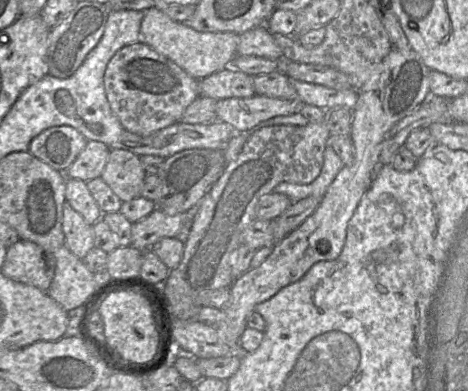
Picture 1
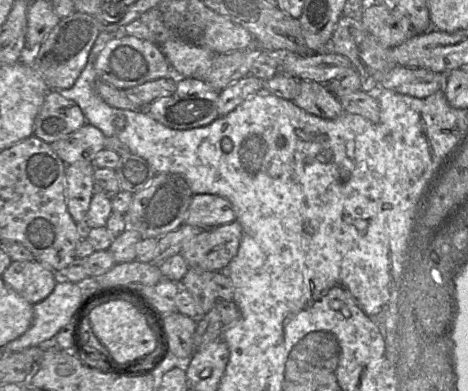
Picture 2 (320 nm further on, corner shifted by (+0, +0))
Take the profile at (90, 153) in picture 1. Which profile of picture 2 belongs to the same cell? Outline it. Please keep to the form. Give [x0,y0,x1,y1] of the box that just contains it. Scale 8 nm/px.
[49,123,105,165]

